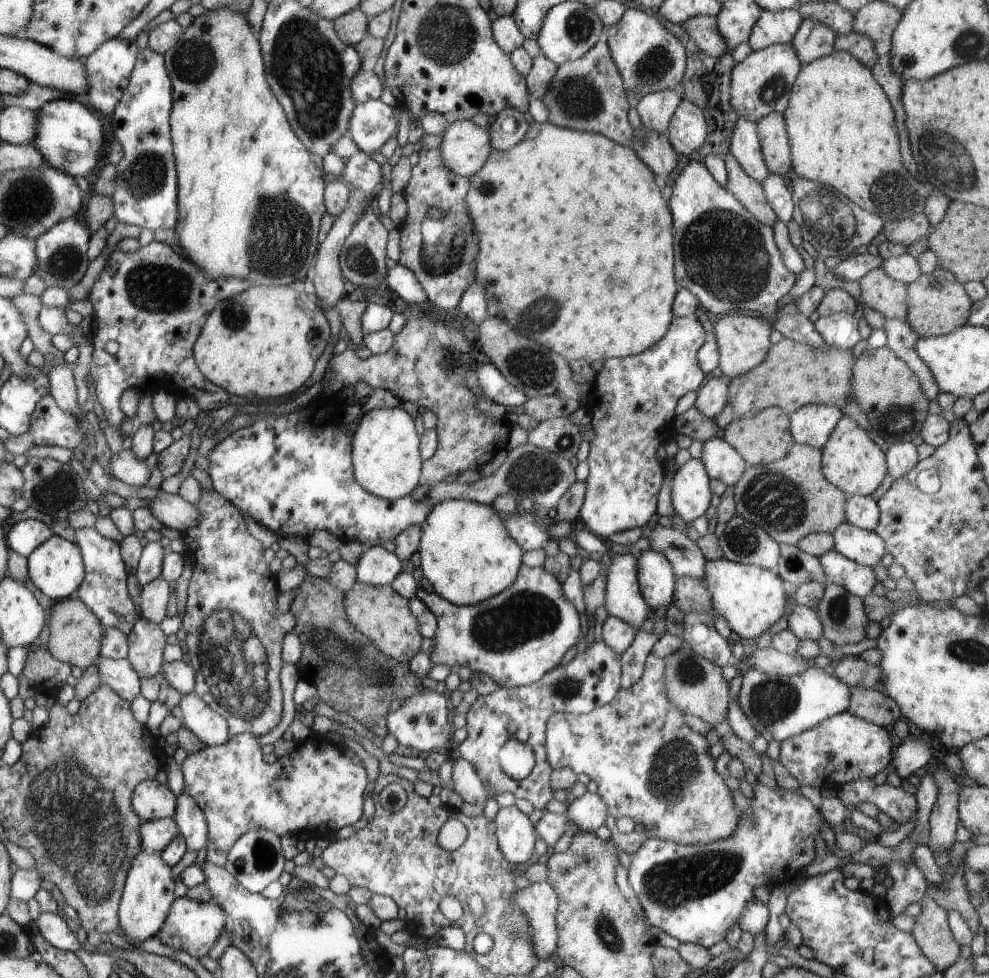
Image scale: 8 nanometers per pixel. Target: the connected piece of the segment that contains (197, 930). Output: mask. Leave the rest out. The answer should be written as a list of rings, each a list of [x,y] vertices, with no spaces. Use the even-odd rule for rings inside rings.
[[[185,896],[174,902],[169,918],[158,933],[158,938],[163,944],[173,946],[177,950],[184,950],[200,958],[208,954],[220,934],[224,932],[226,924],[227,914],[221,906],[217,905],[216,901],[203,903]]]

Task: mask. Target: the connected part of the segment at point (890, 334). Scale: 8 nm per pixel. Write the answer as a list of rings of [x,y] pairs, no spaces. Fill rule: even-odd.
[[[886,319],[884,330],[887,336],[887,347],[914,371],[929,402],[936,400],[941,390],[932,371],[915,351],[919,334],[914,332],[908,322],[900,319]]]

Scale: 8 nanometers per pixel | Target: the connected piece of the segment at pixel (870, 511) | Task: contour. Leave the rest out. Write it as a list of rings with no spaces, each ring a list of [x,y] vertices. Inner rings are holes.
[[[852,495],[845,500],[845,520],[852,526],[874,531],[880,515],[878,503],[871,495]]]

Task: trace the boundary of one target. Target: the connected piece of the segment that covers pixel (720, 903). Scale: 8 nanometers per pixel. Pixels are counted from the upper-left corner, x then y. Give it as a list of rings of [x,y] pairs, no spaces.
[[[758,784],[754,793],[756,799],[751,799],[751,805],[756,823],[747,822],[741,812],[741,821],[730,838],[705,845],[679,845],[650,837],[640,846],[640,850],[632,855],[628,868],[629,886],[637,894],[653,930],[664,931],[681,943],[699,944],[710,950],[711,946],[724,939],[728,930],[738,922],[746,903],[756,899],[754,886],[788,882],[814,860],[816,832],[821,834],[820,822],[824,821],[819,809],[800,792],[784,791],[780,787],[779,790],[770,790]]]

